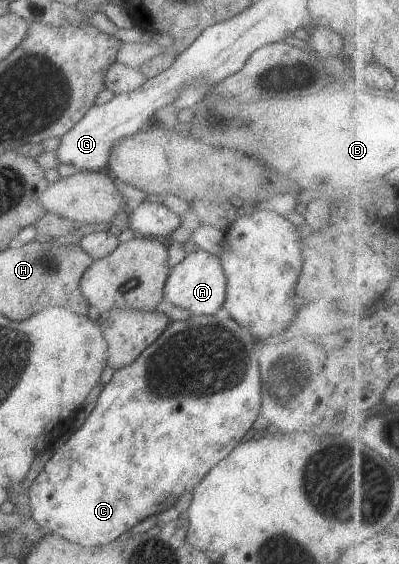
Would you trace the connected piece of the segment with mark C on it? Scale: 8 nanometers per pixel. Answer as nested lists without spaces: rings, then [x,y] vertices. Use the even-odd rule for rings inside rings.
[[[190,315],[187,320],[171,322],[162,335],[154,340],[154,343],[140,352],[132,364],[115,370],[108,384],[102,387],[94,409],[88,414],[84,424],[60,448],[52,450],[52,457],[28,489],[31,518],[44,532],[77,543],[80,547],[92,548],[108,544],[122,532],[130,530],[136,522],[149,516],[156,517],[157,514],[175,506],[180,496],[188,490],[193,490],[194,486],[197,486],[198,482],[201,482],[203,477],[241,442],[240,440],[260,413],[260,378],[258,378],[256,358],[252,354],[254,340],[246,329],[241,328],[230,318],[226,322],[219,322],[213,315]]]

